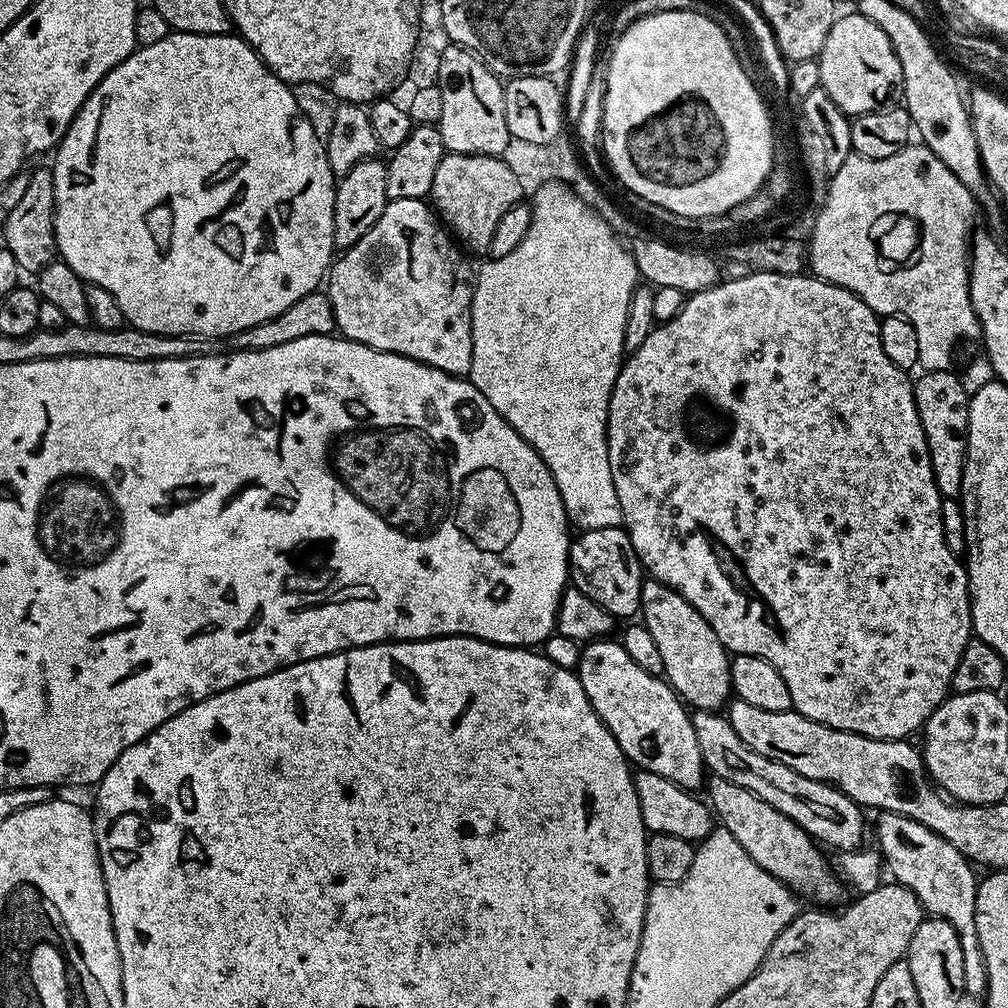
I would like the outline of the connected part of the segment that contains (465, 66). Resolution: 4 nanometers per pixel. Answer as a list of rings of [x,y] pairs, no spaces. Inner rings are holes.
[[[449,43],[447,47],[440,56],[440,65],[437,66],[434,77],[442,94],[438,127],[445,149],[462,154],[503,157],[509,135],[501,77],[493,74],[476,53],[461,48],[459,44]]]

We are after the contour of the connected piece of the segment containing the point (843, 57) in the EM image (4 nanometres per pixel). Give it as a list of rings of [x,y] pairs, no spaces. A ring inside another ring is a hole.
[[[841,15],[826,34],[826,42],[818,57],[820,62],[820,87],[836,106],[851,118],[870,114],[885,107],[892,95],[903,93],[902,66],[894,54],[890,38],[865,16]]]

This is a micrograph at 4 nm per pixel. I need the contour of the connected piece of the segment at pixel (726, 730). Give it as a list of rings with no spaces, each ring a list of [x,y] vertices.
[[[697,708],[691,717],[698,750],[702,750],[705,769],[711,775],[726,778],[726,782],[734,782],[734,786],[743,786],[750,794],[758,794],[762,802],[770,802],[774,810],[786,814],[786,818],[806,830],[813,840],[829,849],[856,850],[863,845],[860,843],[864,840],[865,813],[845,792],[820,780],[806,778],[798,774],[798,770],[790,770],[790,766],[782,766],[782,762],[774,762],[774,758],[750,750],[728,725],[727,715],[719,711]]]

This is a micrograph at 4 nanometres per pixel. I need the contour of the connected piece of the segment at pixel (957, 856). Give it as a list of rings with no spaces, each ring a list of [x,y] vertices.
[[[880,812],[880,821],[876,824],[876,840],[878,851],[883,863],[892,871],[891,879],[895,883],[906,886],[918,898],[921,908],[929,917],[950,922],[962,942],[962,982],[964,991],[969,997],[983,997],[988,991],[988,975],[986,974],[986,962],[982,958],[982,946],[978,942],[978,930],[974,922],[976,913],[976,885],[978,876],[975,876],[973,865],[959,852],[946,842],[946,838],[938,838],[934,830],[926,830],[922,822],[914,822],[914,818],[906,818],[902,814],[893,812]]]

